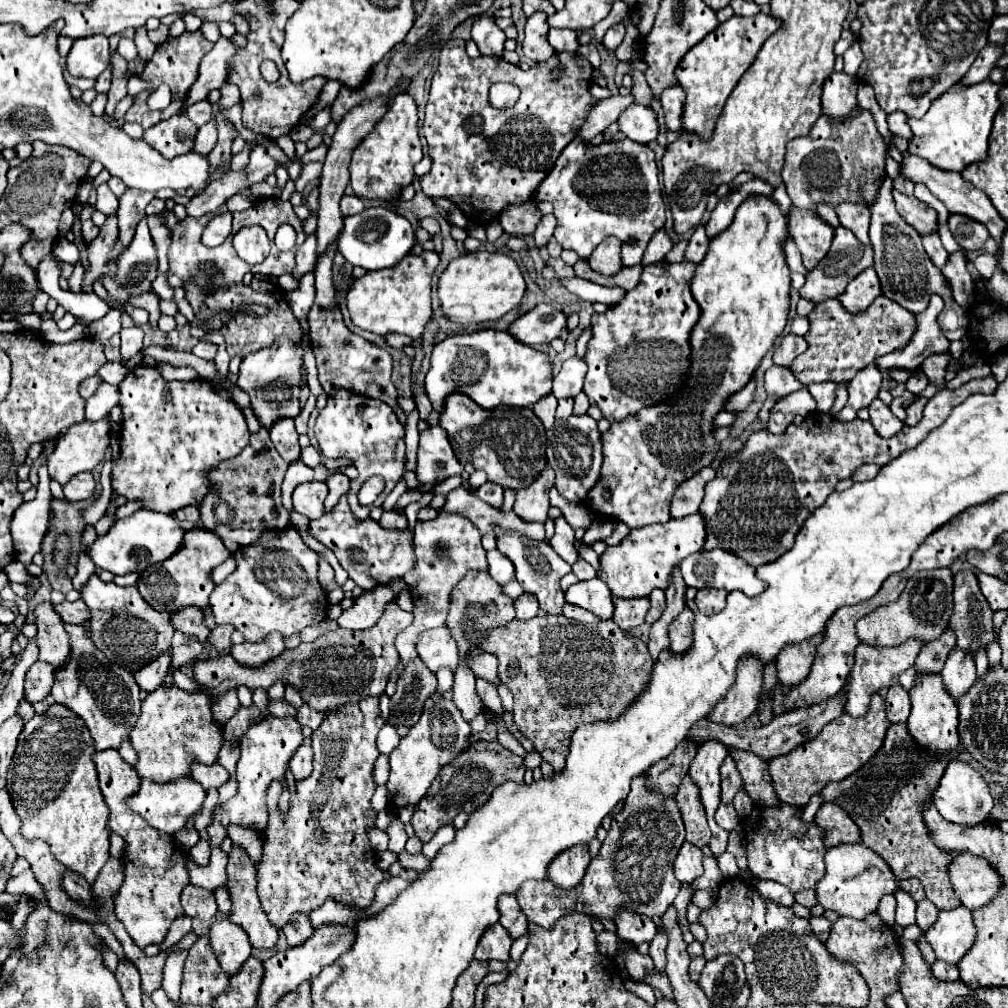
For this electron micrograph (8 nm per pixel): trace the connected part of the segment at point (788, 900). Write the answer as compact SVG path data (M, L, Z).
M760 880L755 888L761 894L761 898L765 898L769 902L777 902L781 906L791 906L795 902L793 892L785 890L781 884L775 884L773 881Z

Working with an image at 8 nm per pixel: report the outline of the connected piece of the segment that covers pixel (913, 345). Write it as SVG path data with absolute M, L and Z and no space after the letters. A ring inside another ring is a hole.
M931 296L925 312L917 314L917 332L911 342L893 354L877 358L879 372L885 380L891 380L891 370L907 370L915 372L921 362L931 354L949 354L949 340L943 336L937 326L937 316L943 310L943 298Z

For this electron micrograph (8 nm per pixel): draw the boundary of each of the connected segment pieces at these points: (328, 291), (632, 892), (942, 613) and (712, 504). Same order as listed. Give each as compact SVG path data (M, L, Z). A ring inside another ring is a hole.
M333 242L331 250L327 250L327 254L323 254L323 258L317 260L317 266L315 266L317 296L315 296L315 304L309 312L309 326L311 326L309 340L311 340L311 348L315 352L315 358L317 358L319 382L327 394L335 394L339 388L347 388L347 390L355 390L359 394L373 396L373 398L387 402L405 426L407 414L403 414L403 410L399 408L399 404L397 404L399 394L391 382L391 364L393 364L391 354L387 350L383 350L381 346L353 334L343 322L341 310L335 302L337 288L333 284L333 272L331 272L335 254L337 254L337 250L335 250L335 242Z
M639 776L631 782L631 792L625 800L625 806L613 818L611 830L601 844L599 854L591 860L587 874L583 876L579 886L571 890L561 890L549 882L525 882L519 888L517 900L531 922L539 926L549 926L567 912L581 912L615 920L623 908L637 912L631 906L653 906L661 908L661 916L665 914L681 888L679 880L673 874L673 862L681 844L685 842L685 828L675 798L665 798L661 794L645 790L643 786L645 776ZM541 908L549 910L551 918L545 920Z
M949 568L919 572L909 578L905 590L901 592L899 600L875 610L873 614L863 616L857 620L857 638L869 646L899 646L909 638L917 638L919 642L933 642L939 638L947 626L949 616L953 612L953 574Z
M993 376L987 378L979 378L979 380L971 380L967 384L963 384L957 390L939 390L925 406L923 410L923 420L917 426L903 426L903 430L891 438L879 438L879 434L875 434L875 428L871 426L871 422L863 422L859 418L851 420L851 422L839 422L829 414L819 414L813 418L805 418L801 426L791 424L783 434L775 436L767 430L759 430L755 434L749 436L749 440L745 442L745 446L735 452L733 456L727 456L719 470L717 476L705 484L705 496L703 502L699 506L699 512L703 514L703 522L707 526L707 538L705 538L705 550L713 550L713 548L721 548L727 550L739 558L743 558L749 566L757 568L765 562L773 562L777 560L781 554L785 554L793 542L795 536L799 532L799 528L803 526L803 522L807 520L807 516L813 514L813 510L817 510L827 496L835 490L835 484L843 478L849 478L853 474L855 468L863 466L863 464L889 464L893 458L897 458L903 450L907 448L915 448L933 428L941 426L949 412L961 404L965 398L969 398L971 394L991 394L995 392L997 382Z

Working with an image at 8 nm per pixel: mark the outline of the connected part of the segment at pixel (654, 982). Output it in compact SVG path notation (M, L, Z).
M655 970L655 972L651 972L651 974L649 974L649 976L647 976L642 982L651 984L653 988L659 988L659 990L665 994L665 998L671 998L671 1000L673 1000L671 982L667 982L667 974L665 974L665 972Z

